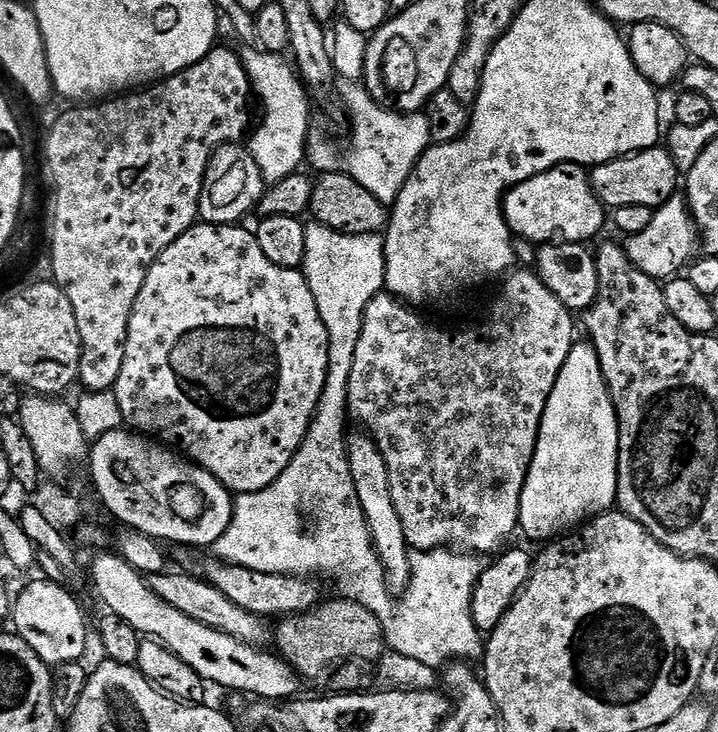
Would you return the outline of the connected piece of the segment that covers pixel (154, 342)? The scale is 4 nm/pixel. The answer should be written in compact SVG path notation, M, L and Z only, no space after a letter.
M200 222L181 234L150 266L146 282L142 282L138 302L134 302L132 307L122 358L122 374L118 374L114 391L118 406L122 406L122 418L129 429L155 438L159 443L183 454L191 463L206 468L210 474L217 476L228 487L229 492L239 494L257 492L270 486L279 478L282 470L286 470L306 438L318 402L322 398L322 390L326 386L327 373L326 326L322 322L322 314L318 314L318 302L314 302L314 294L310 294L310 286L303 271L274 266L274 262L270 262L270 258L262 254L262 246L258 246L255 231L248 229L247 232L244 226L235 224Z

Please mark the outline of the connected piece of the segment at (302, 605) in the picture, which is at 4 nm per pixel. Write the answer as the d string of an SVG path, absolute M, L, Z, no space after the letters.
M209 558L204 564L203 579L214 585L234 606L242 606L250 614L263 618L283 617L285 614L307 612L321 603L320 588L315 579L307 576L287 576L286 574L262 574L262 570L246 570L246 566L234 566L225 560Z

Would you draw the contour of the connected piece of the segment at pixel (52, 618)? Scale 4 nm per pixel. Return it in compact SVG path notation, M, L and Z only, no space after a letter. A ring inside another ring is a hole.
M36 578L33 584L28 584L20 592L20 597L15 597L10 608L10 620L16 623L15 635L21 636L42 658L42 662L49 666L57 664L69 664L75 660L83 661L84 651L88 648L88 624L84 621L84 612L80 609L80 604L64 589L63 583L55 580L45 580Z

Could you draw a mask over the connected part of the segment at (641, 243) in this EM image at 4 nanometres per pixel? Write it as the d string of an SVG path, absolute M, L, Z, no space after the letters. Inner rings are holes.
M677 194L668 199L661 208L655 209L650 218L650 226L627 237L626 247L630 262L634 262L634 266L638 266L638 270L642 270L642 274L650 278L667 282L683 273L698 252L696 223L692 221L687 199Z

